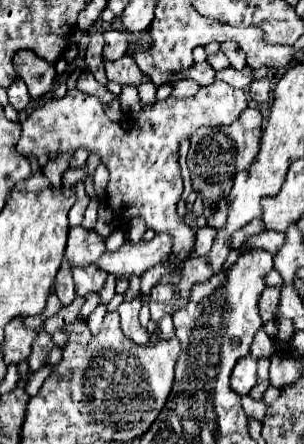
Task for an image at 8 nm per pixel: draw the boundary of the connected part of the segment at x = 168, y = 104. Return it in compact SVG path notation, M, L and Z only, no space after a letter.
M215 81L201 87L189 99L169 97L155 101L153 105L141 103L141 111L125 117L123 121L111 121L97 97L83 91L67 91L63 99L51 99L43 107L37 107L23 123L17 151L21 155L47 155L67 153L75 149L87 149L97 153L101 163L109 169L107 199L109 209L117 217L127 221L143 217L147 227L155 233L167 231L173 235L173 253L179 255L177 263L187 259L193 251L195 231L177 213L177 203L183 195L183 181L179 173L179 143L189 139L203 125L229 125L235 123L249 107L249 99L243 89L235 89L223 81Z

